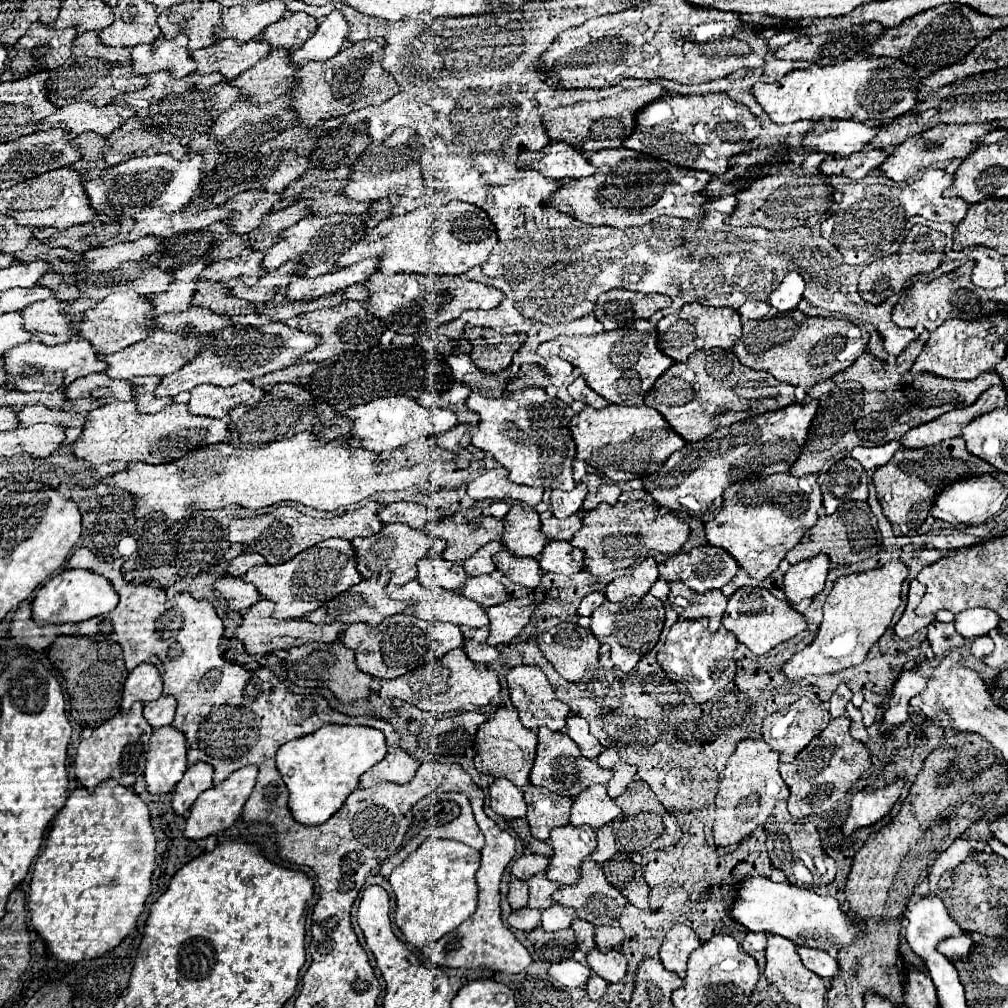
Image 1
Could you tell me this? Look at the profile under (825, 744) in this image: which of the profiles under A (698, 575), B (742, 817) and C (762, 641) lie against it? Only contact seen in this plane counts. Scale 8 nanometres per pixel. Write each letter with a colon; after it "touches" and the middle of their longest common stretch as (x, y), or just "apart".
A: apart
B: touches (784, 781)
C: apart

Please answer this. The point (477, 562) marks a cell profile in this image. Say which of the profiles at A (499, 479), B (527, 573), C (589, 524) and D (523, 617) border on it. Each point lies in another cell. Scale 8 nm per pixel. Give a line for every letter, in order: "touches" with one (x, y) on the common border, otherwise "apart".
A: apart
B: touches (493, 555)
C: apart
D: apart

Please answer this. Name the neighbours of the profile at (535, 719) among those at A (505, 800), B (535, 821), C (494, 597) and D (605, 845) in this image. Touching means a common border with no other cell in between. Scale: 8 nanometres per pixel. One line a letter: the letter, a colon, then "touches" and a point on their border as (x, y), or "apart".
A: apart
B: apart
C: apart
D: apart

